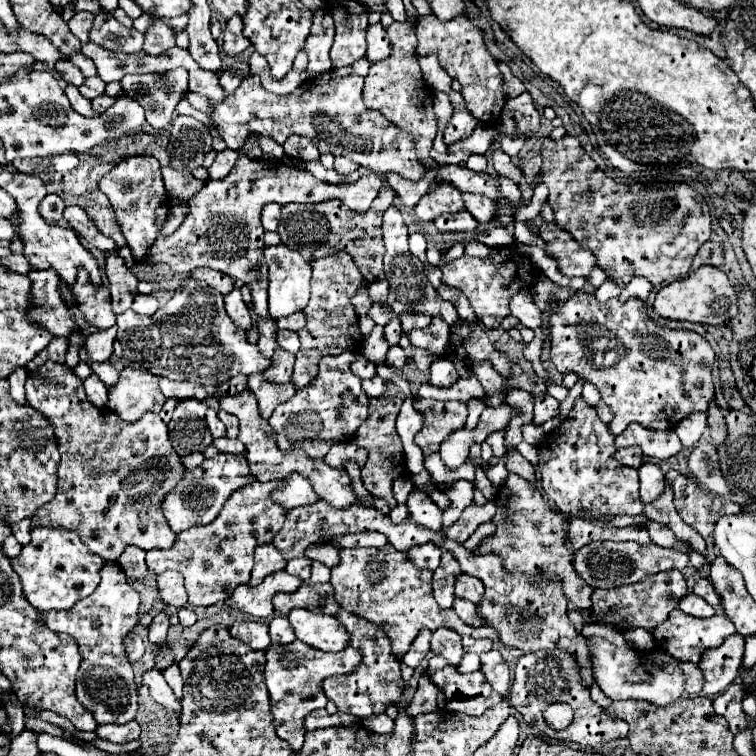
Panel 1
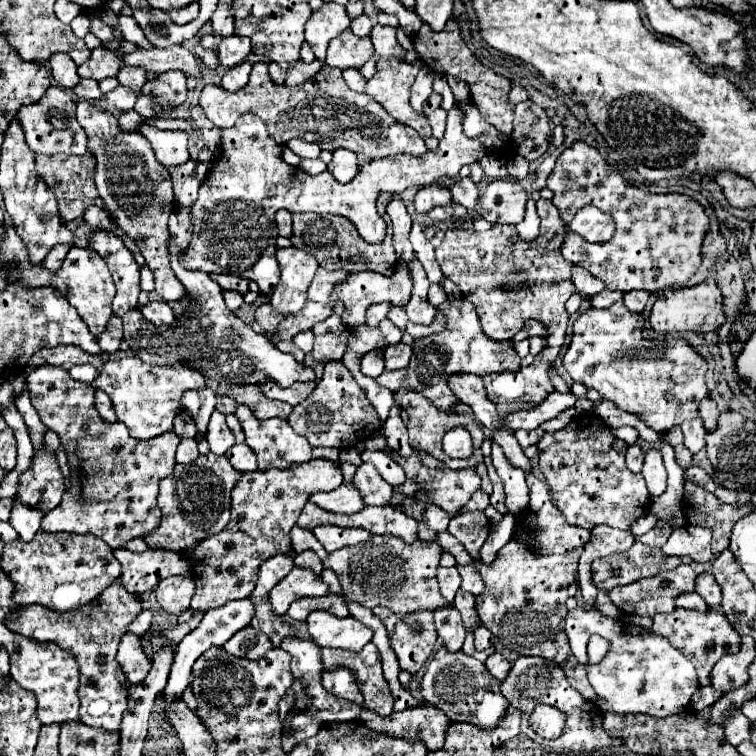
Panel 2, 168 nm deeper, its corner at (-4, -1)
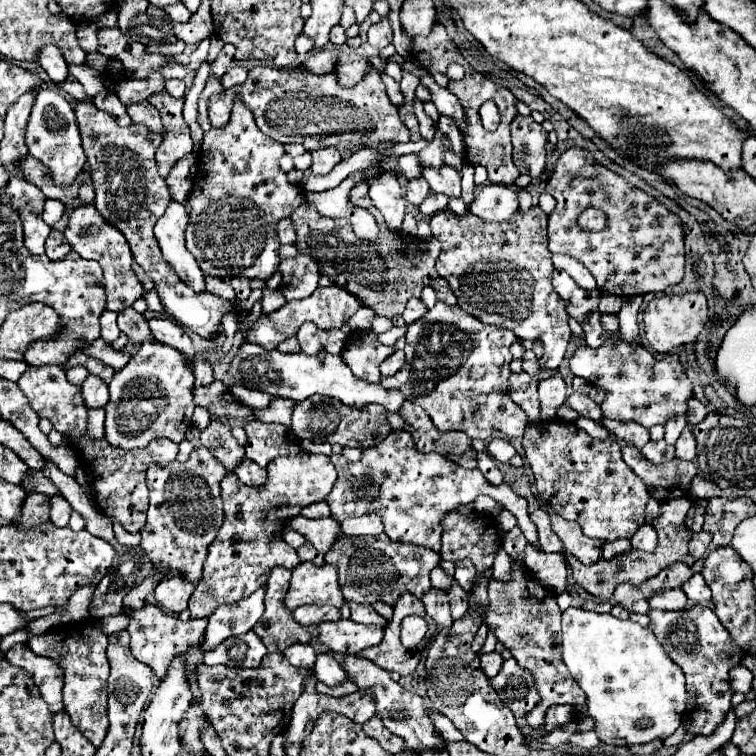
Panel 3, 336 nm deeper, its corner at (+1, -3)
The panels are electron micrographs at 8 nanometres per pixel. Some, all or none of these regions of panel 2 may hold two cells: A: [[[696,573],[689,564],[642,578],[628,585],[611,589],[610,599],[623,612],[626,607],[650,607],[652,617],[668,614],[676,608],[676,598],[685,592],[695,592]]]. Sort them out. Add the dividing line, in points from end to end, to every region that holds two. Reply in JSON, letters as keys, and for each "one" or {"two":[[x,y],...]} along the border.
{"A":"one"}

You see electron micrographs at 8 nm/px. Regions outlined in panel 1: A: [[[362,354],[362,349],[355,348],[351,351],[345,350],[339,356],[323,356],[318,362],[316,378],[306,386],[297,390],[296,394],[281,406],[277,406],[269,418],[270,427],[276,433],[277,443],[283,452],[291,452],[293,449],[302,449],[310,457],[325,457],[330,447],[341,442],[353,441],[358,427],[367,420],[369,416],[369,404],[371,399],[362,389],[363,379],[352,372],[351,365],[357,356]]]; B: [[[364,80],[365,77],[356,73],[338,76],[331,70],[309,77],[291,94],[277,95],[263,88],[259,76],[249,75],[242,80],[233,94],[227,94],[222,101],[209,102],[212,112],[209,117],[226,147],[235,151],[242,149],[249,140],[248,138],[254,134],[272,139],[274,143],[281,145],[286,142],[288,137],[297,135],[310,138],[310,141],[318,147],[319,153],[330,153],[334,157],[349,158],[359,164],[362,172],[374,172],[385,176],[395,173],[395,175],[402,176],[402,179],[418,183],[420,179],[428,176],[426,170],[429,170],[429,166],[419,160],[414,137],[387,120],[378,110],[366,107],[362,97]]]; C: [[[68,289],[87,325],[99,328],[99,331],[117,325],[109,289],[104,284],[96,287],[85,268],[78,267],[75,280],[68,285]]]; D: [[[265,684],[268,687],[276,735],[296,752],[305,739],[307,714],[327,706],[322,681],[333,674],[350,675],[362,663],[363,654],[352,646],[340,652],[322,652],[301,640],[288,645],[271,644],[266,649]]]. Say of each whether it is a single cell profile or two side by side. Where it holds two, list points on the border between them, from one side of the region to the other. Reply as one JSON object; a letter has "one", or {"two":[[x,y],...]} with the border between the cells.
{"A":"one","B":"one","C":"one","D":"one"}

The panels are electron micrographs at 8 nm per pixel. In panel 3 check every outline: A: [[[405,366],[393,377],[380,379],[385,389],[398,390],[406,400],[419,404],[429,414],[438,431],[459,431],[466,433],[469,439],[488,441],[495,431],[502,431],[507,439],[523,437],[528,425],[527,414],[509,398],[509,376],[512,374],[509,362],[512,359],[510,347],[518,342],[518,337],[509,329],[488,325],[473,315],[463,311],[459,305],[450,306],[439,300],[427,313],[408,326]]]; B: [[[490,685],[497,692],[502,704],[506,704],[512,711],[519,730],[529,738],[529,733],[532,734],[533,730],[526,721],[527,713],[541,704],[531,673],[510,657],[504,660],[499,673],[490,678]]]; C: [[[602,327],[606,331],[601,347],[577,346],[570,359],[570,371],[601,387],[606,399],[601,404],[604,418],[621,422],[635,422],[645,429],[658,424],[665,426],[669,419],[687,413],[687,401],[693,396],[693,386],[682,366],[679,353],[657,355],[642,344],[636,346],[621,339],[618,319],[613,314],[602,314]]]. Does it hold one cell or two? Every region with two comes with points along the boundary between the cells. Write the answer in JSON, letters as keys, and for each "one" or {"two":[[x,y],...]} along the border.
{"A":"one","B":"one","C":"one"}

